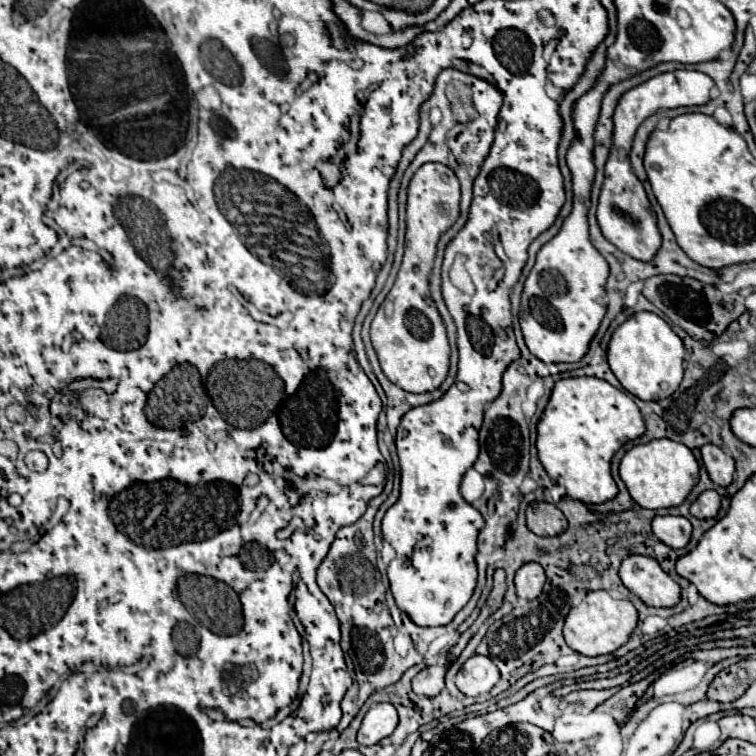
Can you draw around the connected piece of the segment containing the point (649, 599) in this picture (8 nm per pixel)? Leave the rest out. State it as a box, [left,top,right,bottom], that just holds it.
[620,554,680,606]

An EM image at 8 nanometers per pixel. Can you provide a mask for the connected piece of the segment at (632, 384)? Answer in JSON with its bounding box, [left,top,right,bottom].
[608,312,684,400]

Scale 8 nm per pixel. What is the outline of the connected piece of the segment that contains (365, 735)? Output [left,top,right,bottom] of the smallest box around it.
[358,702,398,746]

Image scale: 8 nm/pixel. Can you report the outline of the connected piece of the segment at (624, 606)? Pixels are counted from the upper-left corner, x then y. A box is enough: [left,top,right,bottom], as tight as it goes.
[564,590,638,656]

